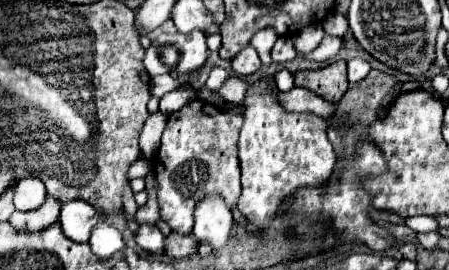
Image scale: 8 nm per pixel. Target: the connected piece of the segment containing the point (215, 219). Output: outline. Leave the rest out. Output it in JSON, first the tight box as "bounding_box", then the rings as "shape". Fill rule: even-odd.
{"bounding_box":[194,196,232,250],"shape":[[[206,196],[196,206],[196,222],[194,222],[194,236],[198,242],[208,242],[214,250],[228,248],[230,232],[232,232],[232,212],[220,200],[220,196]]]}

